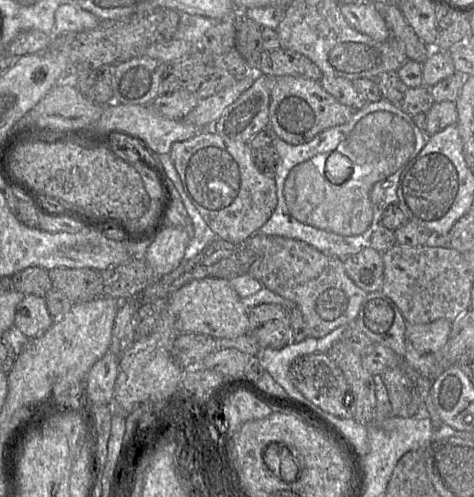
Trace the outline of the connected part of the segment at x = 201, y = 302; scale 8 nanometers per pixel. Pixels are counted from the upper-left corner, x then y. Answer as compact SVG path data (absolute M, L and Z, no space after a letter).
M195 279L167 299L167 308L175 318L178 333L201 333L215 339L233 338L248 333L249 308L242 304L241 298L226 279Z

